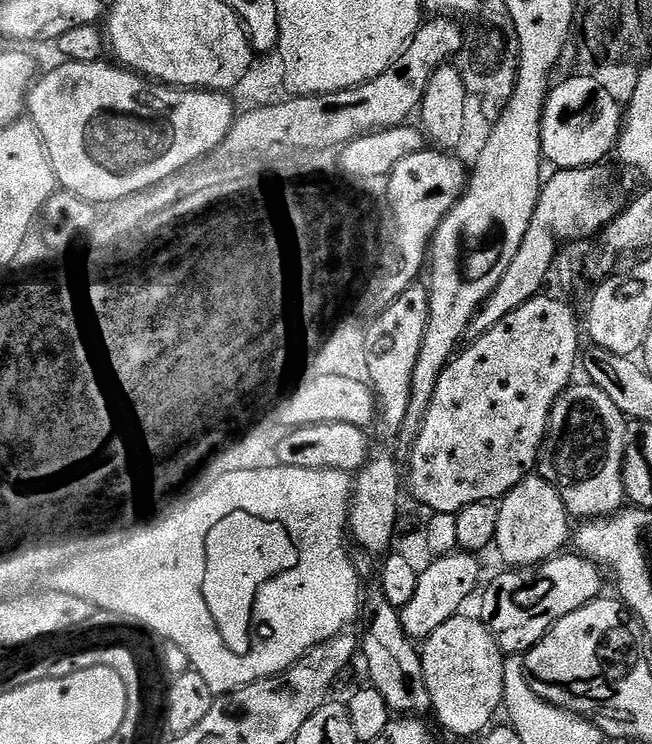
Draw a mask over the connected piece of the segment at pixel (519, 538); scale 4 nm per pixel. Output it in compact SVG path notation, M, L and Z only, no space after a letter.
M539 474L527 476L525 480L518 482L518 486L514 486L514 490L510 490L499 501L498 507L500 513L498 514L498 530L494 548L495 551L500 551L500 556L508 563L505 565L509 569L534 568L537 564L551 560L553 556L561 555L567 549L564 548L567 544L569 547L570 528L568 532L568 523L570 523L570 517L566 506L562 502L558 490L554 490L554 486L550 486L550 482L543 480Z

